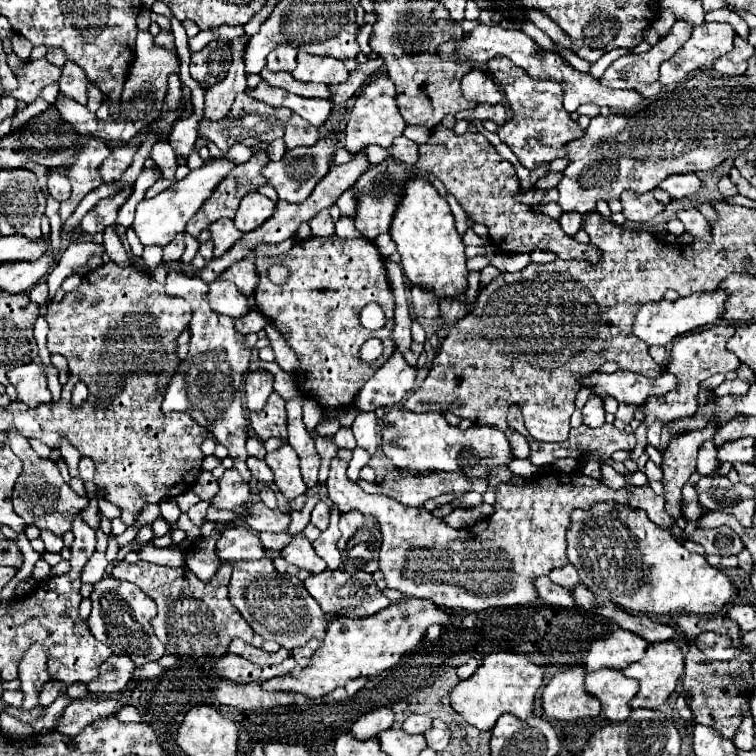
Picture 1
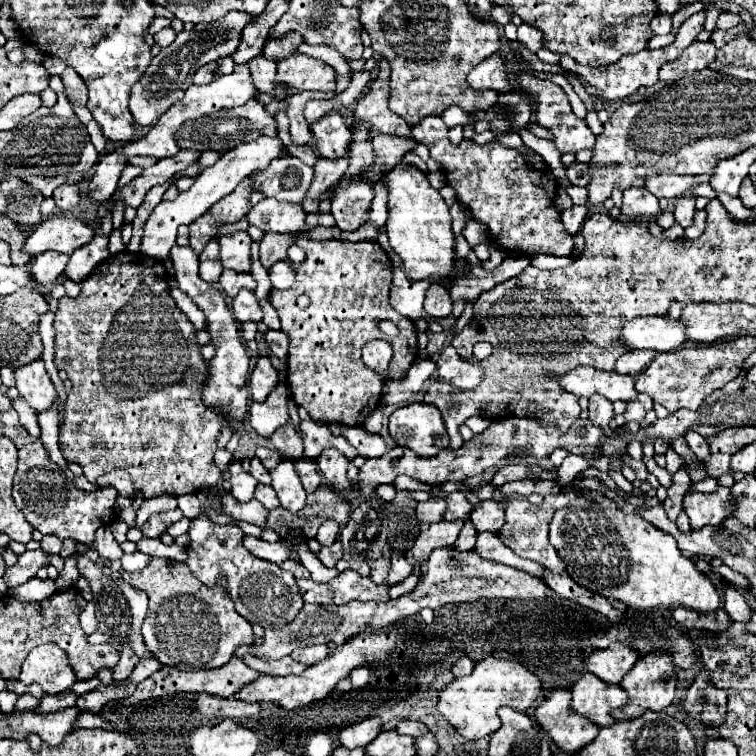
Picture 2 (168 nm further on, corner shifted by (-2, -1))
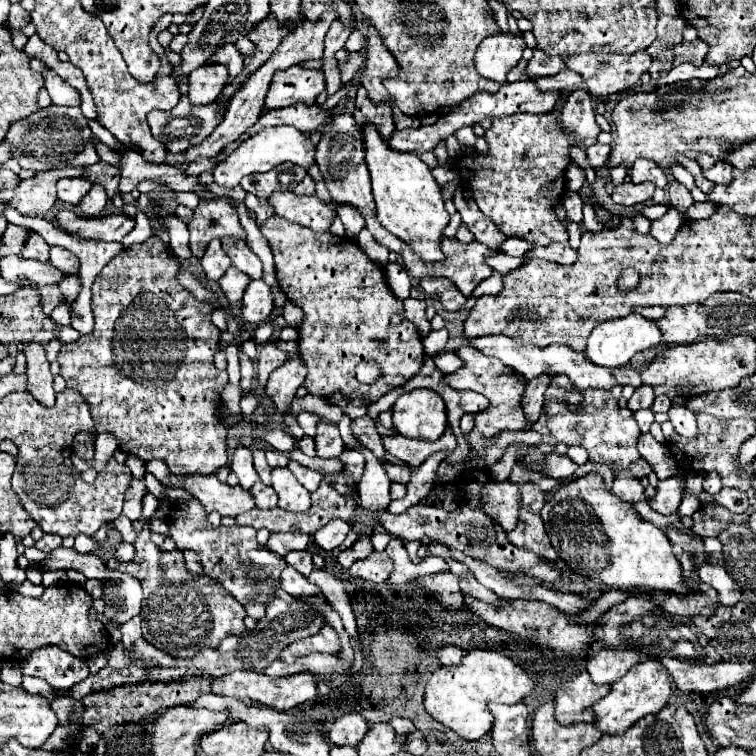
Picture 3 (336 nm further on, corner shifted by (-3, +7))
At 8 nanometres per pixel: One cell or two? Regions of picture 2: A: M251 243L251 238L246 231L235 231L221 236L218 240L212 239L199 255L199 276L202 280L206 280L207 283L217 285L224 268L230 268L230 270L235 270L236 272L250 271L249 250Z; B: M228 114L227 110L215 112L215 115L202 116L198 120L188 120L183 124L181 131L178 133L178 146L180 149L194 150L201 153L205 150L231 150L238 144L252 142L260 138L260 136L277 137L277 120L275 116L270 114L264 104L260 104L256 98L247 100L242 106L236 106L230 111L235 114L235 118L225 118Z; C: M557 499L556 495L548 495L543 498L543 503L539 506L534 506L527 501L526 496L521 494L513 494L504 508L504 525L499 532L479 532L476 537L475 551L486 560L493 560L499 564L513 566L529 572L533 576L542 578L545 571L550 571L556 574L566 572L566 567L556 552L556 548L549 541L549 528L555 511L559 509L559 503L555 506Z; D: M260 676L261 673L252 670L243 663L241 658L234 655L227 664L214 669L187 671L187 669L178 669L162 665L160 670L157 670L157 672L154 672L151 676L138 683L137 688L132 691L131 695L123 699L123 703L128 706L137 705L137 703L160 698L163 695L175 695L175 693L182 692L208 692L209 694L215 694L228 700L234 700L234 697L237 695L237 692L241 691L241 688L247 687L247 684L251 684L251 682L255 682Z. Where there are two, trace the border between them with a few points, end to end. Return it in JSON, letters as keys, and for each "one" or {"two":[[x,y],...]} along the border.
{"A":{"two":[[218,240],[219,259],[224,267]]},"B":"one","C":{"two":[[496,533],[498,538],[517,555],[525,556],[528,559],[541,563],[546,570]]},"D":"one"}

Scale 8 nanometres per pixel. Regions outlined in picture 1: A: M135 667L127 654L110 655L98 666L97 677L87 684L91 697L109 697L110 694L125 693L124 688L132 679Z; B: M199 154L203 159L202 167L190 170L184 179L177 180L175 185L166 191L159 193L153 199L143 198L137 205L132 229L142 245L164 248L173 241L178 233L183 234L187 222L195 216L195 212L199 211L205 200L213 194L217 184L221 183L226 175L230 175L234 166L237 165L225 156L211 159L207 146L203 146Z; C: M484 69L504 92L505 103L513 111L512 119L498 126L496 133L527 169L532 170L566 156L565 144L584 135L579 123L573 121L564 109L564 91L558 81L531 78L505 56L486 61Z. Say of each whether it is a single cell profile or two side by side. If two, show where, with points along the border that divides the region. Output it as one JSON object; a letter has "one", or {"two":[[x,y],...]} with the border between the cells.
{"A":"one","B":"one","C":"one"}

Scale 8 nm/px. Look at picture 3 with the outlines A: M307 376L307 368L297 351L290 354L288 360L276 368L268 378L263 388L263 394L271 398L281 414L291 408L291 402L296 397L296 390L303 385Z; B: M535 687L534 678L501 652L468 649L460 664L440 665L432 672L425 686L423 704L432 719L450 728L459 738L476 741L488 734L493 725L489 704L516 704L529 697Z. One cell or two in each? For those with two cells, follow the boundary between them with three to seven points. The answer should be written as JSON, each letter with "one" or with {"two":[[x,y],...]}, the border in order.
{"A":"one","B":"one"}

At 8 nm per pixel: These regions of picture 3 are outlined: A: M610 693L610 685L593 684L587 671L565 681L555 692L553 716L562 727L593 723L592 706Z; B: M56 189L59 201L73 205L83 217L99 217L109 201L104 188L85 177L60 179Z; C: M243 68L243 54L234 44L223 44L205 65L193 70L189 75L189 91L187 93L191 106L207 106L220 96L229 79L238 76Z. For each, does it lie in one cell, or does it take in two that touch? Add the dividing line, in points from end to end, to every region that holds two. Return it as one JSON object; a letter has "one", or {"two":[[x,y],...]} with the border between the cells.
{"A":"one","B":{"two":[[92,185],[90,190],[77,203],[76,208]]},"C":{"two":[[205,65],[222,64],[226,68],[229,78]]}}

